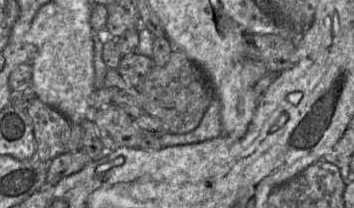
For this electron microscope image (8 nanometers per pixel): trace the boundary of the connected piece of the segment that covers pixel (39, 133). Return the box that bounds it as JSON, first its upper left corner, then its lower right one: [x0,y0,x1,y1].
[26,98,72,163]

